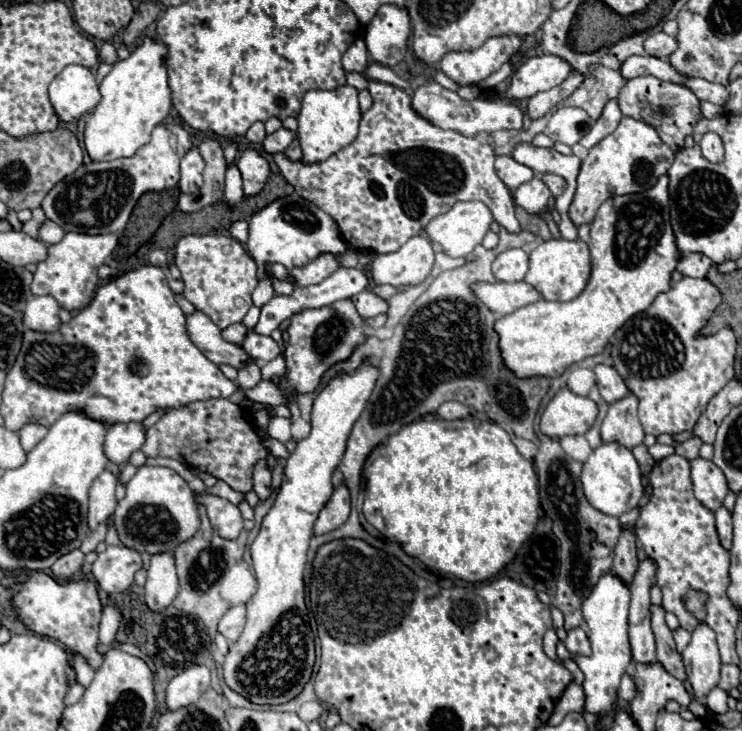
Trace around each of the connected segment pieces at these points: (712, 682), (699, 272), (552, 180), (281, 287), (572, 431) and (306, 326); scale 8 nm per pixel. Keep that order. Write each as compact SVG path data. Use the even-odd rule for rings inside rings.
M700 624L692 632L692 640L682 652L682 660L696 700L704 702L708 692L716 688L720 680L720 654L716 646L716 634L706 624Z
M690 254L686 258L682 258L676 266L676 270L682 276L690 276L690 278L706 278L708 270L712 266L712 260L704 254Z
M544 174L544 176L540 176L540 180L544 180L544 184L550 188L554 198L558 198L564 192L564 188L566 188L566 180L556 176L556 174Z
M266 264L266 276L272 280L272 286L274 286L274 292L276 292L276 294L290 294L290 292L294 290L294 284L282 282L282 280L278 280L278 278L274 278L274 276L270 274L270 264Z
M562 388L546 406L540 418L540 430L548 438L558 440L564 436L580 436L592 428L596 414L598 408L590 398Z
M340 300L332 306L318 308L318 310L302 310L300 314L292 316L288 326L288 346L286 346L286 374L282 376L282 382L276 386L270 380L262 380L254 388L246 390L246 396L254 402L262 402L268 406L286 404L286 394L304 394L312 392L322 374L336 362L346 360L356 344L364 340L362 334L364 320L356 314L356 308L352 300Z

